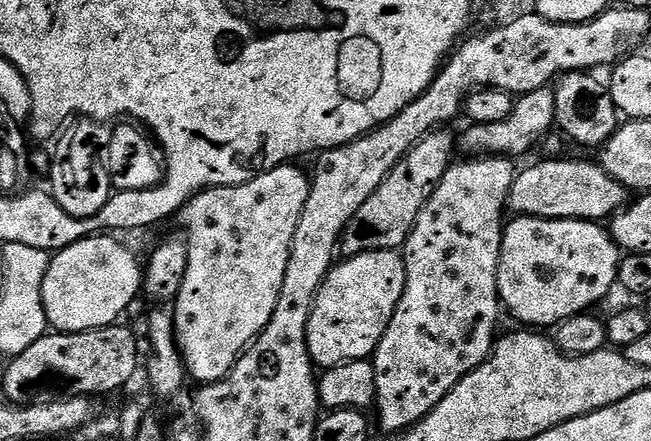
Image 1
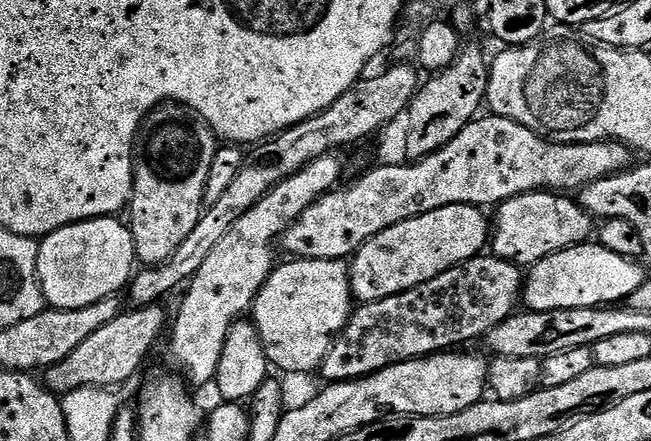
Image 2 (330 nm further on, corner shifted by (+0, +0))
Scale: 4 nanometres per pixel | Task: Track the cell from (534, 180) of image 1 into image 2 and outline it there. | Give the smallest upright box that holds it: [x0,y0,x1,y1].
[348,204,490,305]

